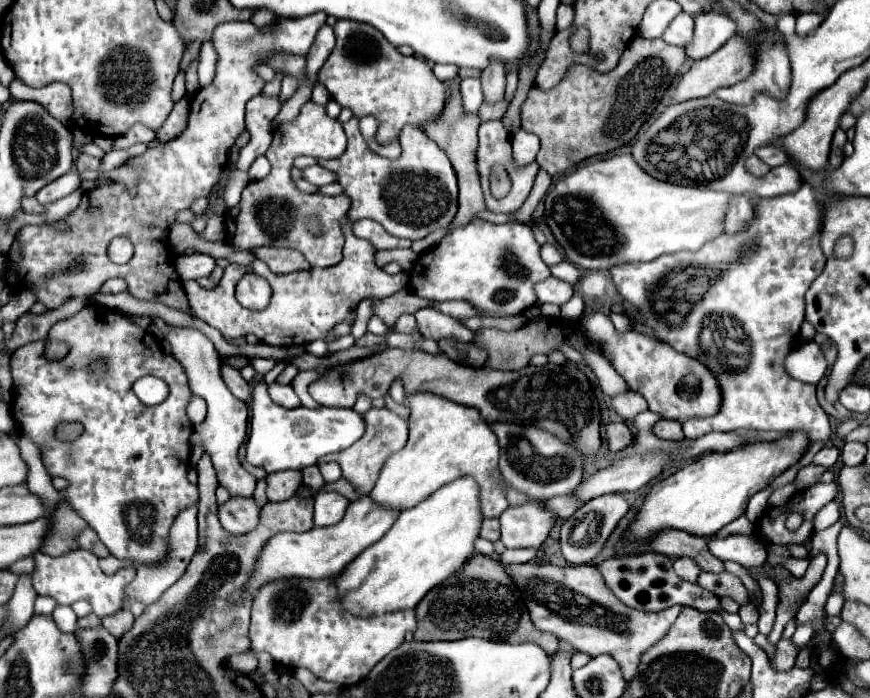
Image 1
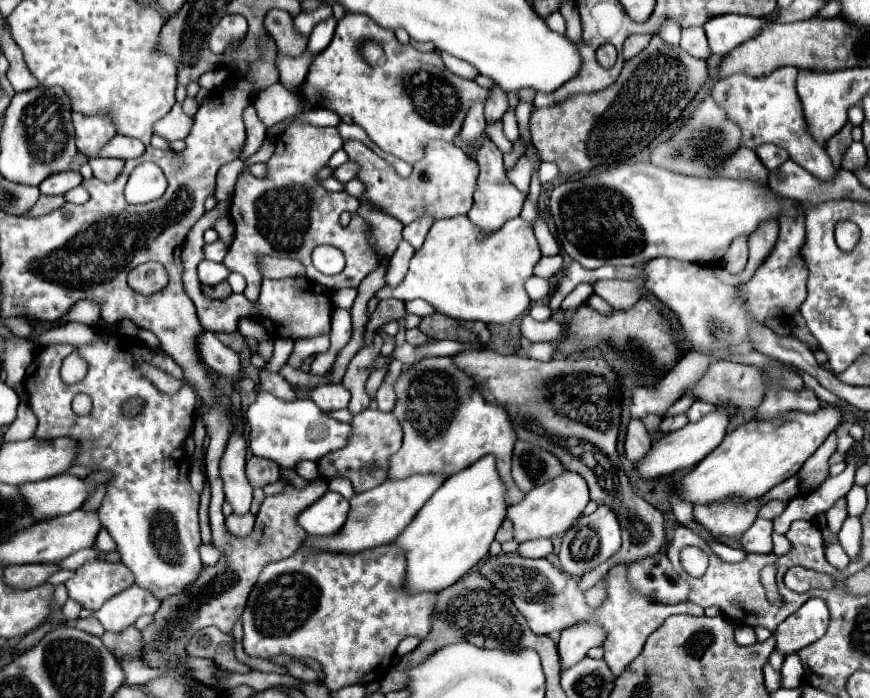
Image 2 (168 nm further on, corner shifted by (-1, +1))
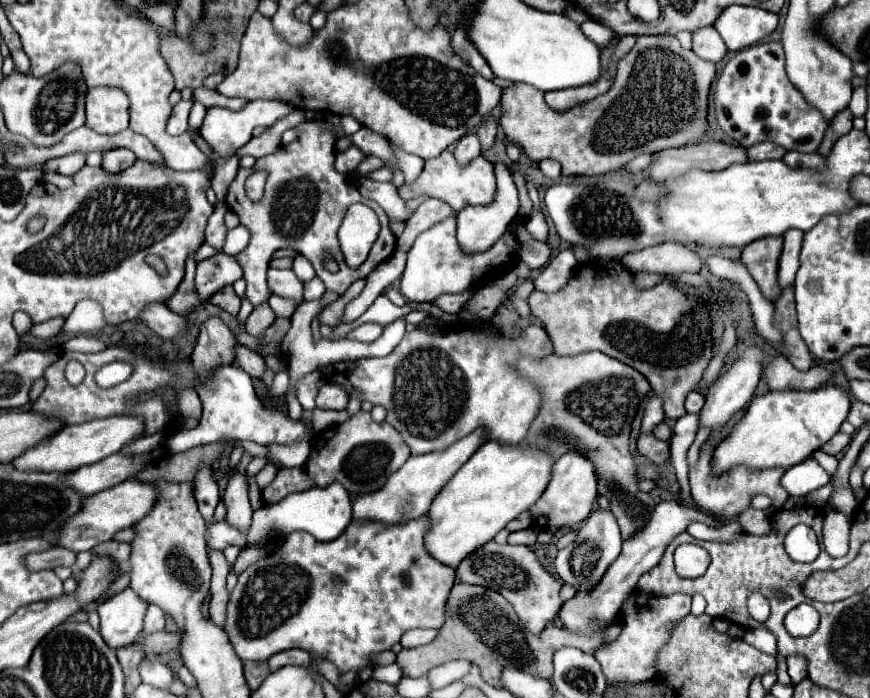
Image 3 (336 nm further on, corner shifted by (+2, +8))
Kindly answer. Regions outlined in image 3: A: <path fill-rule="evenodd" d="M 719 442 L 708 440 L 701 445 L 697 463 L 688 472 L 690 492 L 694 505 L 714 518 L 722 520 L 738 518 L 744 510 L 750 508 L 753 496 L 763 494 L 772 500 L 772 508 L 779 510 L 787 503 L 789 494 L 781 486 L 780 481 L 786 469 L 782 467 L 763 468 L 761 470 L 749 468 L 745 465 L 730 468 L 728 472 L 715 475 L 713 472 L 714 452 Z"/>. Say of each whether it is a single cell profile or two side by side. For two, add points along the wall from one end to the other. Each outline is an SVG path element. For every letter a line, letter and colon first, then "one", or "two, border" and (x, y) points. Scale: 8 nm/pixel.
A: one

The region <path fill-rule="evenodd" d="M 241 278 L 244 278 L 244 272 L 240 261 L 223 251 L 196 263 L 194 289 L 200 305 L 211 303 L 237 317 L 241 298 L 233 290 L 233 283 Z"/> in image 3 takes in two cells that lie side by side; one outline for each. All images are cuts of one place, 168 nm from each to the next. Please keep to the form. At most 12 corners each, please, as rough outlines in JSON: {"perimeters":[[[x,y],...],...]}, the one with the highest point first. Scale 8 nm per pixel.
{"perimeters":[[[223,251],[196,263],[194,289],[200,305],[233,285],[244,272]],[[233,285],[214,293],[208,303],[236,317],[241,298]]]}

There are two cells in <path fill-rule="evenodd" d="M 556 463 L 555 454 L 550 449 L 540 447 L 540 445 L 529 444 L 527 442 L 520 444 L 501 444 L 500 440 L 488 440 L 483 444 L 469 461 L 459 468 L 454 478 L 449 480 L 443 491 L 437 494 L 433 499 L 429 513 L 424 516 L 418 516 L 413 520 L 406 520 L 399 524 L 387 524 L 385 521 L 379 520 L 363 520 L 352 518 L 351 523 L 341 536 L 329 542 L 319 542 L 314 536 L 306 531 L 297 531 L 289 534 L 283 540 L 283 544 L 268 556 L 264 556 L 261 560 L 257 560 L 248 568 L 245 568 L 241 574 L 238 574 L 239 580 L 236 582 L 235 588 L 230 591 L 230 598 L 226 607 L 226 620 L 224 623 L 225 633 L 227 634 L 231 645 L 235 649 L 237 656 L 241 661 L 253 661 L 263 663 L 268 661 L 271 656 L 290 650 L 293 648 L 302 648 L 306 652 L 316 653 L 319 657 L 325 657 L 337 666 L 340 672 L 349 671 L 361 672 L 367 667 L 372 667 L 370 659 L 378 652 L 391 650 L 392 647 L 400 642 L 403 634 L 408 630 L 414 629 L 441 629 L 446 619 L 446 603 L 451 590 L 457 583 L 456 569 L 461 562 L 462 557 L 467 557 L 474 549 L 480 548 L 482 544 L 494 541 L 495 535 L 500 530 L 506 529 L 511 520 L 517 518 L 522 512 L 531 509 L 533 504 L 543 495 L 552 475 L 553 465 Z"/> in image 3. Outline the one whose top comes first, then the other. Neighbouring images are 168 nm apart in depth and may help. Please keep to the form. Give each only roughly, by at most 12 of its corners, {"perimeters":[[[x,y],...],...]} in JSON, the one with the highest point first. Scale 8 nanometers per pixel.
{"perimeters":[[[488,440],[433,499],[426,549],[457,569],[536,504],[555,454]],[[427,514],[306,531],[238,574],[241,661],[342,673],[441,629],[456,569]]]}

